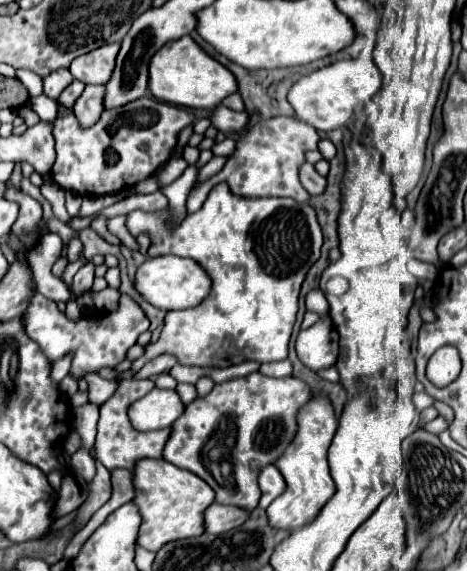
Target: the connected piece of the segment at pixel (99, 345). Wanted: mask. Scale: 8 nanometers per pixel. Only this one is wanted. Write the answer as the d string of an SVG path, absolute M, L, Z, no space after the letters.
M37 293L25 313L27 335L37 341L49 363L55 363L73 353L69 375L77 381L85 379L87 373L99 373L99 369L103 367L117 367L127 357L127 351L137 343L137 337L149 329L149 319L145 311L129 295L121 295L119 307L115 311L109 311L105 315L101 311L89 311L81 313L77 321L71 321L63 311L59 311L55 301Z

